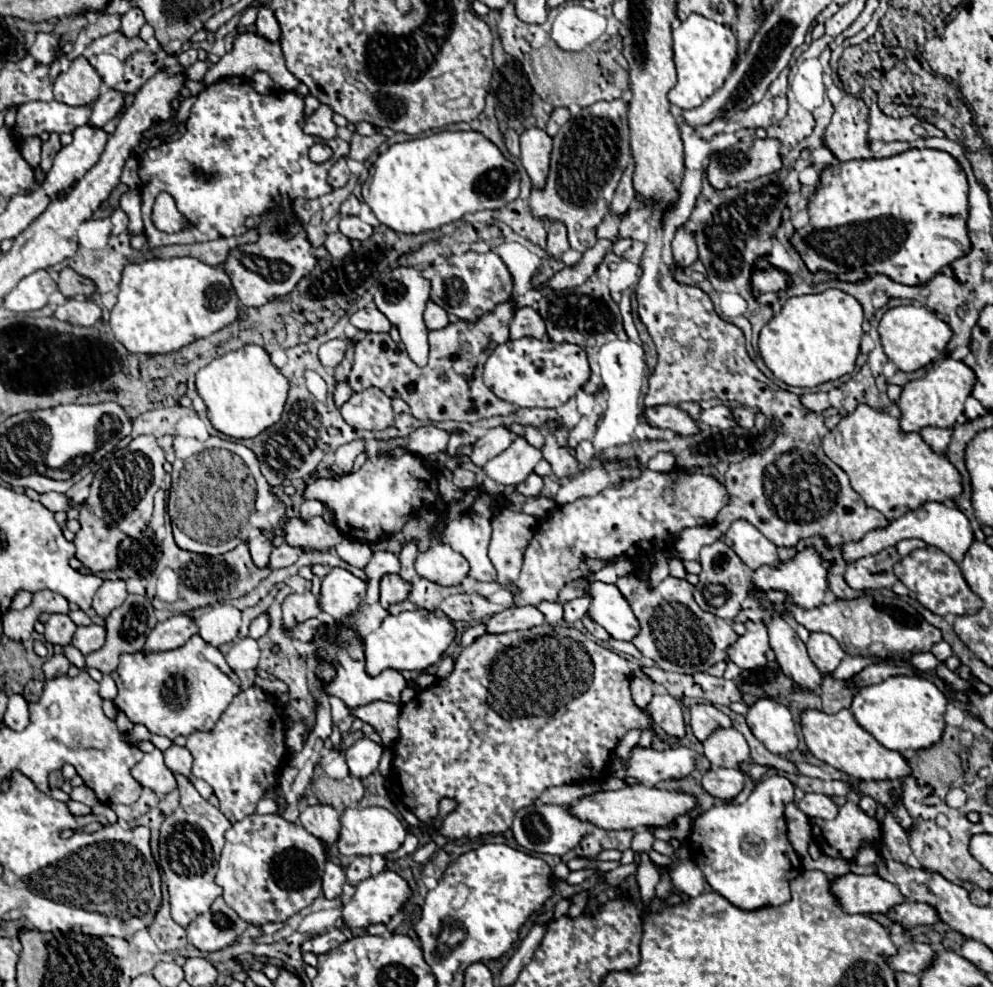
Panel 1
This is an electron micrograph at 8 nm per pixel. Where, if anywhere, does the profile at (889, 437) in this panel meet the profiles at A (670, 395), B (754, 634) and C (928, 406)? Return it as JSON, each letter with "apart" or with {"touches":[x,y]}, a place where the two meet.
{"A":{"touches":[849,480]},"B":"apart","C":{"touches":[903,430]}}

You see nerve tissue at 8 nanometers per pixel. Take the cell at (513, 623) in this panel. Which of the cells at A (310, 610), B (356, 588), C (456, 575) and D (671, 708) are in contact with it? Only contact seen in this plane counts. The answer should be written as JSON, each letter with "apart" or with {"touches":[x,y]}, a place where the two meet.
{"A":"apart","B":"apart","C":"apart","D":"apart"}

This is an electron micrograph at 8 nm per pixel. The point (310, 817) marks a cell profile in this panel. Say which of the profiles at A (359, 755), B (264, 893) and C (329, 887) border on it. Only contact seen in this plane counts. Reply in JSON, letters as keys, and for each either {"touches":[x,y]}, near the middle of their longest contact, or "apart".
{"A":"apart","B":{"touches":[310,832]},"C":"apart"}

